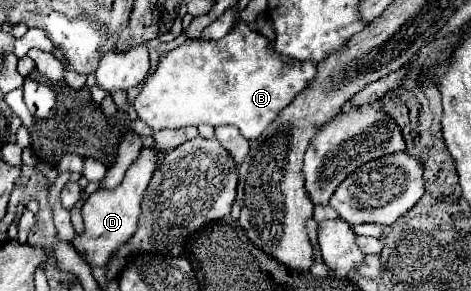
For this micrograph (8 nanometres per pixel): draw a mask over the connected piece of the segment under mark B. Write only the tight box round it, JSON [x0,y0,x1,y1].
[133,22,317,140]

